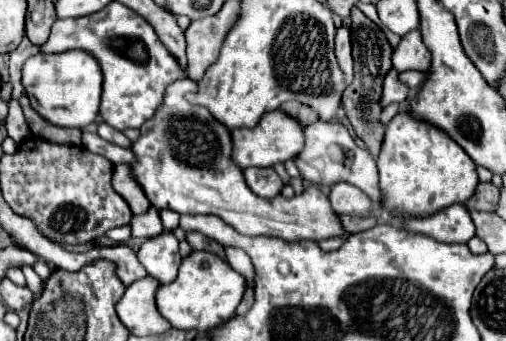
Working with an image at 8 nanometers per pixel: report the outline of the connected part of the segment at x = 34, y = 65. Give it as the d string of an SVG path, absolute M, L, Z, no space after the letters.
M70 49L62 53L38 53L26 59L22 67L22 85L32 107L58 127L86 127L98 115L102 69L88 51Z

